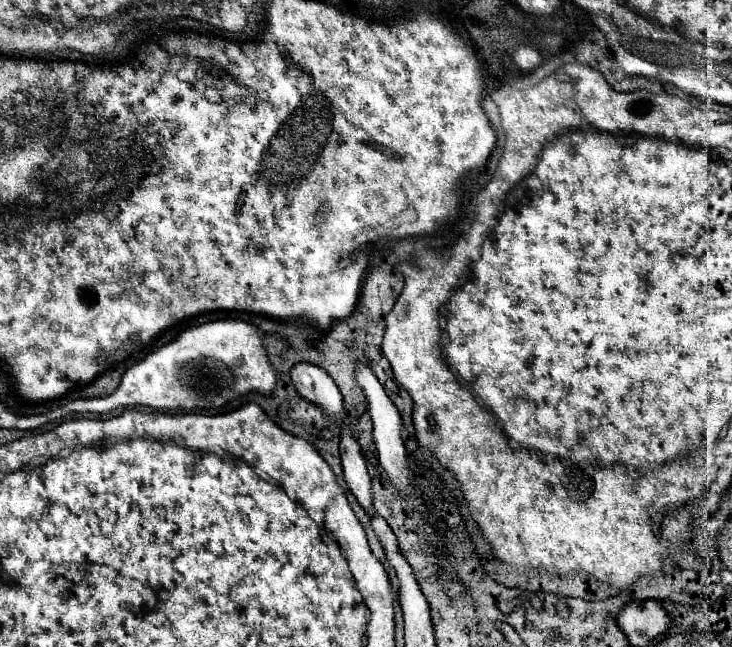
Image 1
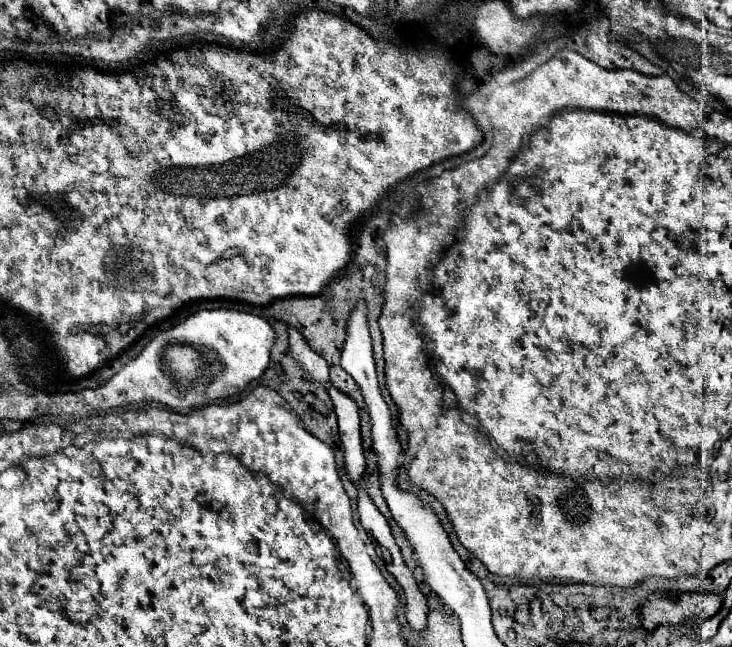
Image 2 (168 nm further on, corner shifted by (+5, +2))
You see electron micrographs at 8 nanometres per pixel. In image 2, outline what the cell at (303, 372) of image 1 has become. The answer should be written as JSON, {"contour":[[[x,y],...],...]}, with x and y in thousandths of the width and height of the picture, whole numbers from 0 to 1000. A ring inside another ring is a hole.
{"contour":[[[395,505],[395,546],[398,552],[417,570],[419,583],[444,601],[449,601],[449,567],[439,549],[433,549],[419,527],[414,527],[414,518],[408,518],[400,505]]]}

